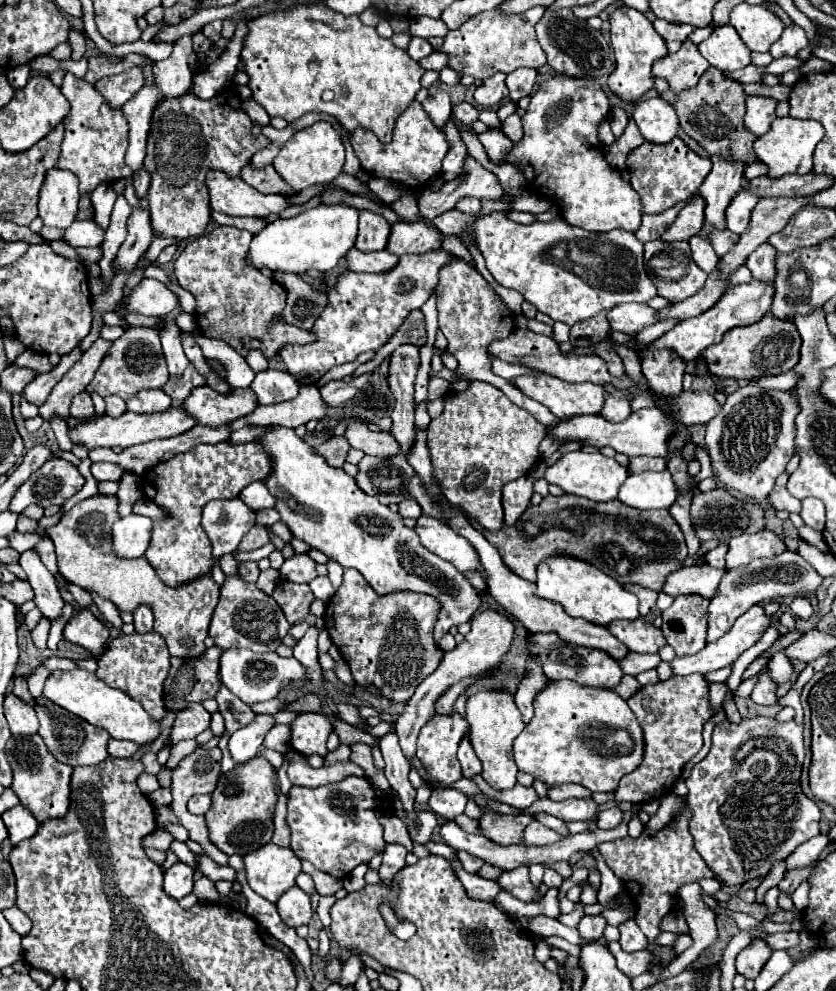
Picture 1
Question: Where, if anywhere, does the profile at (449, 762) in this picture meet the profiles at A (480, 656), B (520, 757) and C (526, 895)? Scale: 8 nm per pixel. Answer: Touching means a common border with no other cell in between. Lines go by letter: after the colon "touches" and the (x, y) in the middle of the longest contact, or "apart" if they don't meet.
A: touches (419, 733)
B: apart
C: apart

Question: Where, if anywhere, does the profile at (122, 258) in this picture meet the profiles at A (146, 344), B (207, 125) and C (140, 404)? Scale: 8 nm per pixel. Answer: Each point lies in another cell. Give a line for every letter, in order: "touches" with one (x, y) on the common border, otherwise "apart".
A: apart
B: touches (150, 221)
C: apart

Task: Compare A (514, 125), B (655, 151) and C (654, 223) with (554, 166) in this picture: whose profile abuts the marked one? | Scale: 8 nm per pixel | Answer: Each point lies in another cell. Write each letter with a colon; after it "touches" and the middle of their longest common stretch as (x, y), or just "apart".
A: touches (522, 131)
B: touches (638, 195)
C: touches (640, 224)

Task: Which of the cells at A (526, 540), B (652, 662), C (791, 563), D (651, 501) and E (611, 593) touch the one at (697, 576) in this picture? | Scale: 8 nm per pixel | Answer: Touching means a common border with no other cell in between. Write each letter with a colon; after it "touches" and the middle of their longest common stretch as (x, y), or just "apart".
A: touches (667, 578)
B: apart
C: touches (719, 585)
D: apart
E: apart

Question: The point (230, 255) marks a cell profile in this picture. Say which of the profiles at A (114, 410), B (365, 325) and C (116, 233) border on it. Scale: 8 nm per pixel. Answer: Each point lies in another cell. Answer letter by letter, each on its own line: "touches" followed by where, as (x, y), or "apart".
A: apart
B: touches (298, 343)
C: apart

